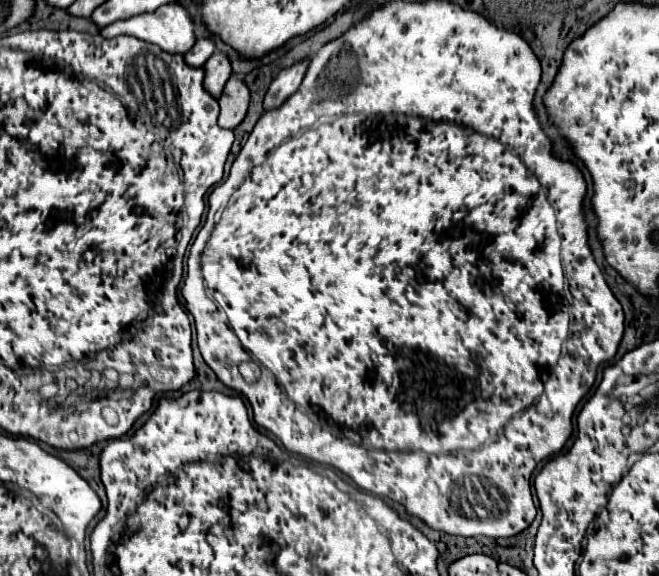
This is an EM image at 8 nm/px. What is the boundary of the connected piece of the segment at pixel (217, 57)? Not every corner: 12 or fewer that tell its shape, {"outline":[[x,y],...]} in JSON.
{"outline":[[225,52],[205,62],[205,88],[219,98],[231,76]]}

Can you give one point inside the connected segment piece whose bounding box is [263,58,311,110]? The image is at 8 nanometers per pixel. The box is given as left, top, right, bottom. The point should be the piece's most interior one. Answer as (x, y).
(288, 81)

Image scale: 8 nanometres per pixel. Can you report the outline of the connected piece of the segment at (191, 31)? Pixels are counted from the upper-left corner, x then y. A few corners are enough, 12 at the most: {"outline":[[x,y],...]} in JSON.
{"outline":[[183,4],[131,16],[101,30],[137,36],[171,54],[197,42],[195,22]]}

